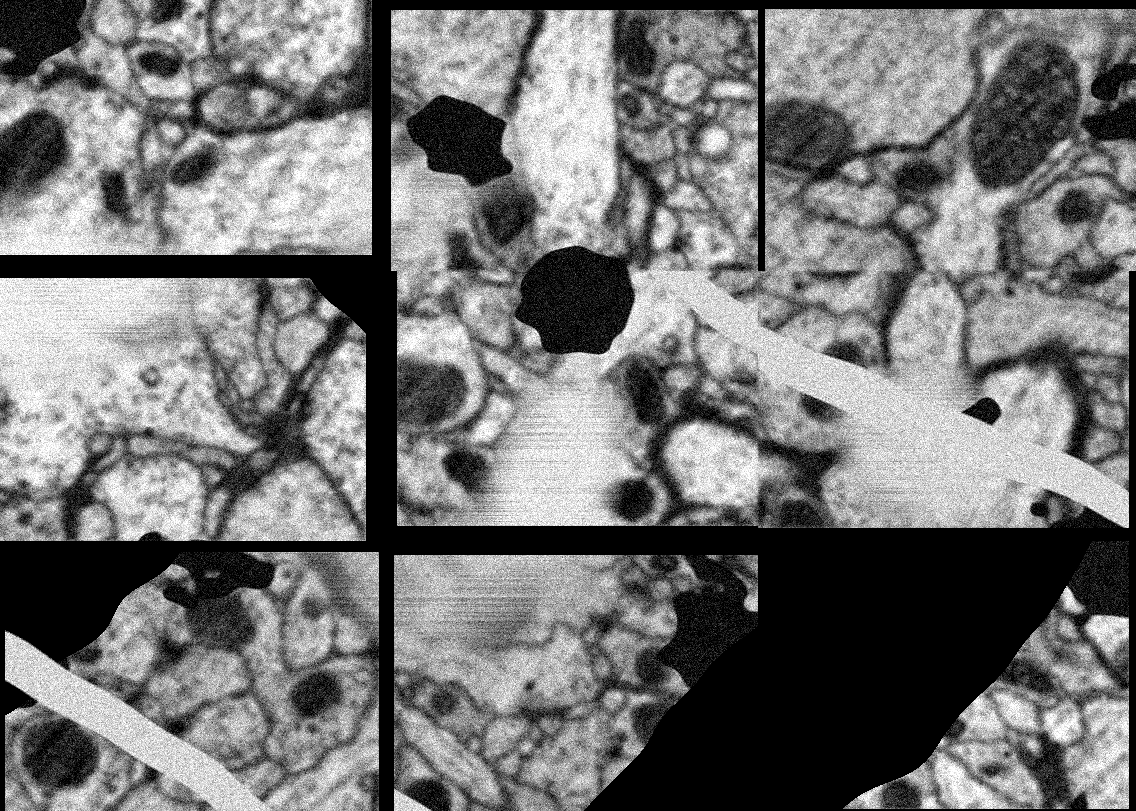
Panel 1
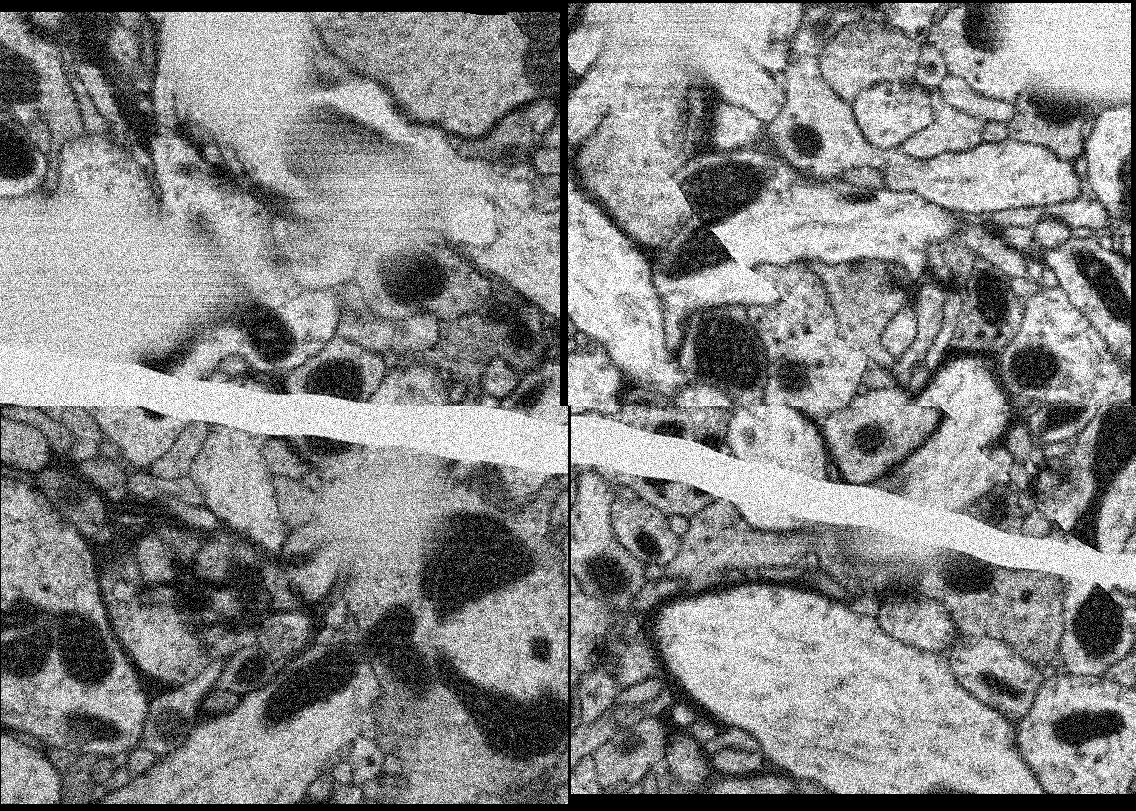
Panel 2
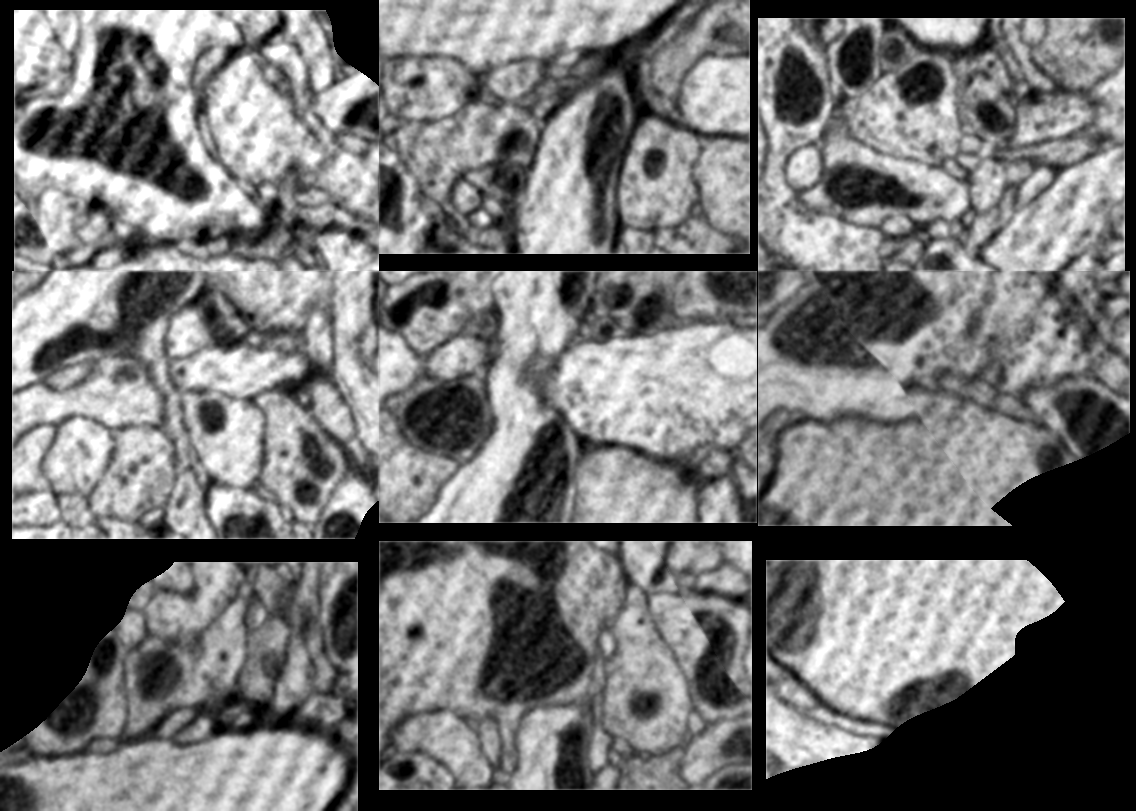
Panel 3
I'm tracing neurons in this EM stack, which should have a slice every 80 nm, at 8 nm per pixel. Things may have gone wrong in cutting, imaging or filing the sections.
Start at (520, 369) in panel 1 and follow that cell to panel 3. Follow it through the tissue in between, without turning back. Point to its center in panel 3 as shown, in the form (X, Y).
(987, 183)

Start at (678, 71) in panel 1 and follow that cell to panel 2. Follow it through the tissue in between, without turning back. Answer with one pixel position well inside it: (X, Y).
(499, 381)

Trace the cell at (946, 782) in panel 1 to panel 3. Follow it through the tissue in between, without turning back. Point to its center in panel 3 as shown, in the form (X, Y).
(226, 435)

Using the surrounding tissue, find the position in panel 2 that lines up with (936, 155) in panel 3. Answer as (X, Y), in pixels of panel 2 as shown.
(1060, 304)

